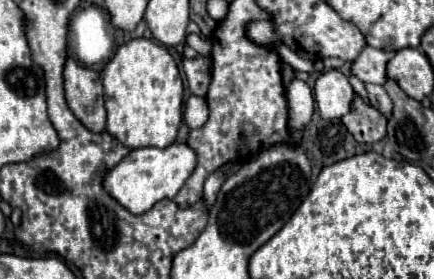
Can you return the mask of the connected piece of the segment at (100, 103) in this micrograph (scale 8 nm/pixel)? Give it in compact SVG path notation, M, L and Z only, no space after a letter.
M73 58L65 60L63 66L63 88L69 110L81 120L91 132L105 130L105 100L103 86L97 72L81 66Z

